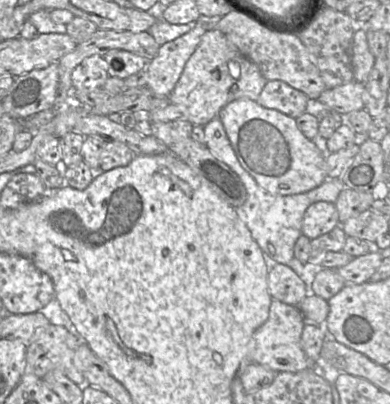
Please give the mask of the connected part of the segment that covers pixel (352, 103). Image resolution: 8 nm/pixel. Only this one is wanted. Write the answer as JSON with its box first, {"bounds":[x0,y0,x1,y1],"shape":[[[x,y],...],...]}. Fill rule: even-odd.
{"bounds":[317,80,364,117],"shape":[[[353,80],[338,87],[327,88],[317,103],[334,109],[344,117],[353,111],[364,109],[363,92],[364,85]]]}

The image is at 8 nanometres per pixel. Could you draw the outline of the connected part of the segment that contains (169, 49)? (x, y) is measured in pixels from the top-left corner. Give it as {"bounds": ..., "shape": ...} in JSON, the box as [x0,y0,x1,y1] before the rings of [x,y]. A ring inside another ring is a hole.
{"bounds":[146,20,213,97],"shape":[[[199,20],[193,28],[160,46],[155,58],[146,66],[148,75],[147,87],[158,97],[169,97],[176,86],[184,67],[198,47],[202,36],[213,21]]]}

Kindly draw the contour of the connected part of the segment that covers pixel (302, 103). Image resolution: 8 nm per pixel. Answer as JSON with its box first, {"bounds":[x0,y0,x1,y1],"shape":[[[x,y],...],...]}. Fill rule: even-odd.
{"bounds":[257,80,312,119],"shape":[[[280,80],[267,81],[257,103],[294,119],[312,107],[312,101],[303,92]]]}

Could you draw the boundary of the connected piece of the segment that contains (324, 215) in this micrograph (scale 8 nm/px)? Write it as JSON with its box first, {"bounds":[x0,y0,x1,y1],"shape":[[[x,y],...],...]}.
{"bounds":[302,201,339,240],"shape":[[[318,201],[305,211],[302,234],[310,240],[332,231],[339,225],[339,214],[334,203]]]}

